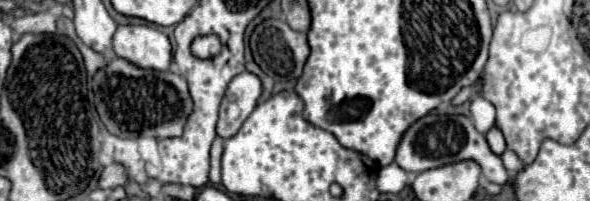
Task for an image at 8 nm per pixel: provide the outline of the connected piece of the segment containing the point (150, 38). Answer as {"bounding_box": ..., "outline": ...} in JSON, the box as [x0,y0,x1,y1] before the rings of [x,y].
{"bounding_box":[113,26,171,70],"outline":[[[119,26],[113,36],[113,50],[139,68],[169,70],[171,66],[171,42],[151,26]]]}

